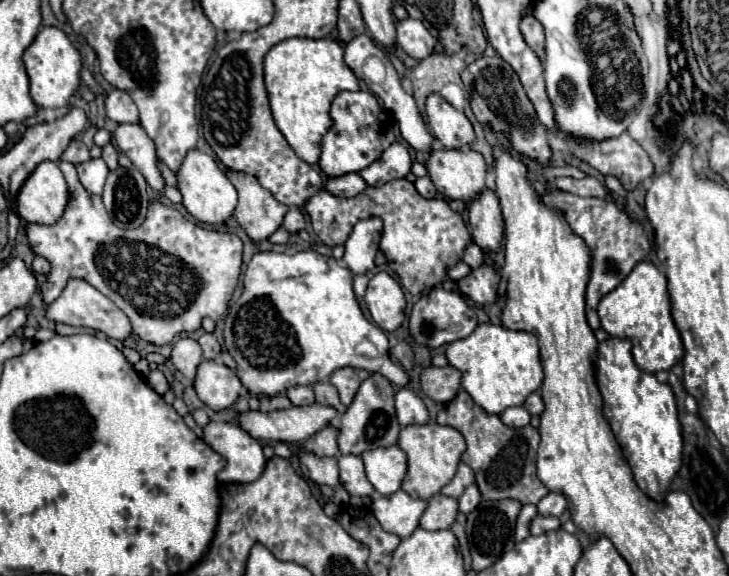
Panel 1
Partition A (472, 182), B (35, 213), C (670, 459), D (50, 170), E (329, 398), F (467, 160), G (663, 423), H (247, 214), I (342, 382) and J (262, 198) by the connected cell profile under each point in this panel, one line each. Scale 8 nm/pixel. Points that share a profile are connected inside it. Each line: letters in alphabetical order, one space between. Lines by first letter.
A F
B D
C G
E
H J
I

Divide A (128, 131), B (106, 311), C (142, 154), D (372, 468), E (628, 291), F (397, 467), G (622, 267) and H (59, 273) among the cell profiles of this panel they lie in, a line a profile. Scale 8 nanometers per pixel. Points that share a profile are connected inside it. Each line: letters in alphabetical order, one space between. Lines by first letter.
A C
B
D F
E
G
H

